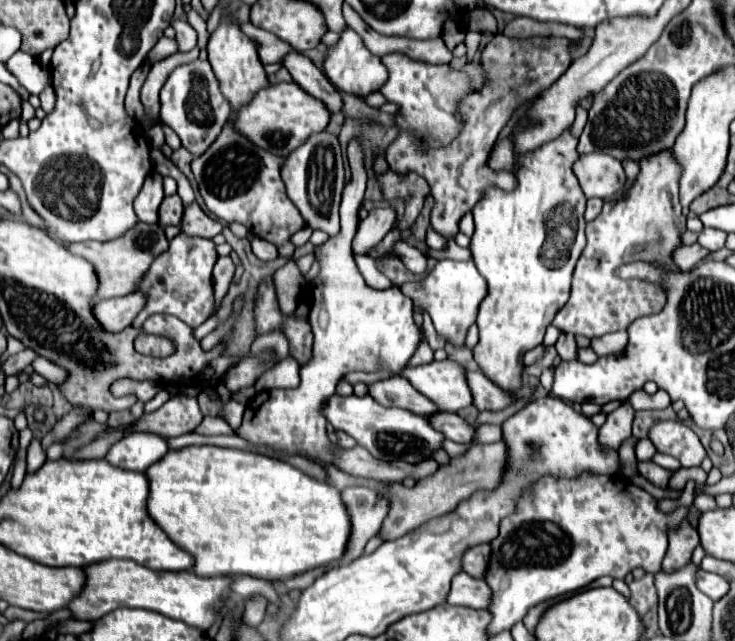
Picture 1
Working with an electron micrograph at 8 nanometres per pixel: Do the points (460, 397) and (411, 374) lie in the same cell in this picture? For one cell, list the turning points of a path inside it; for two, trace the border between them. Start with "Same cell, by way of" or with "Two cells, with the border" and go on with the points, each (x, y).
Same cell, by way of (436, 388)

